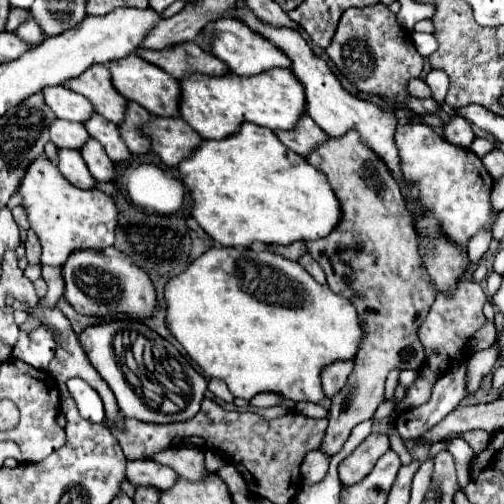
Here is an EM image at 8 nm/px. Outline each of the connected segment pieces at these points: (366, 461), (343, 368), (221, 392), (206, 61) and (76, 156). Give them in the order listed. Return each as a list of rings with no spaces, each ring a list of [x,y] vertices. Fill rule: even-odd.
[[[372,433],[368,435],[348,457],[342,459],[342,463],[338,465],[338,477],[340,483],[344,487],[356,485],[358,481],[362,481],[372,467],[376,465],[376,461],[390,449],[388,437],[386,435],[378,435]]]
[[[340,361],[326,367],[326,371],[322,373],[322,389],[328,399],[332,399],[332,395],[336,395],[344,387],[344,383],[348,381],[348,375],[352,373],[352,367],[354,363],[350,361]]]
[[[210,379],[210,383],[208,383],[208,389],[216,395],[216,397],[220,397],[222,401],[228,401],[228,403],[232,403],[232,399],[234,399],[234,395],[228,391],[228,387],[226,387],[226,383],[224,381],[218,381],[218,379]]]
[[[194,41],[180,43],[176,47],[164,49],[164,51],[138,51],[138,55],[152,65],[158,65],[166,73],[170,73],[174,79],[184,79],[184,75],[226,75],[230,69],[224,61],[196,45]]]
[[[60,149],[58,169],[72,185],[76,185],[80,189],[94,189],[96,187],[96,179],[90,175],[90,171],[78,151]]]

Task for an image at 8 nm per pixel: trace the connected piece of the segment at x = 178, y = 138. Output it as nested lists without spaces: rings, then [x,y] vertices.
[[[152,117],[144,135],[150,137],[152,151],[158,153],[168,167],[178,167],[178,163],[188,159],[188,155],[202,143],[202,137],[180,117]]]

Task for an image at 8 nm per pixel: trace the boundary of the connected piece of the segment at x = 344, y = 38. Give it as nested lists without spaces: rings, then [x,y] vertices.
[[[384,3],[344,11],[326,53],[356,89],[394,101],[402,101],[408,95],[406,81],[420,77],[424,67],[424,59],[414,49],[410,33],[396,21],[396,15]]]

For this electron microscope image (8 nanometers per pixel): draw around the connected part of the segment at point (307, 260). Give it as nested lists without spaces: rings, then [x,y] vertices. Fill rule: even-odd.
[[[308,254],[303,255],[298,263],[306,270],[318,283],[326,284],[327,279],[324,271],[321,269],[320,265]]]

